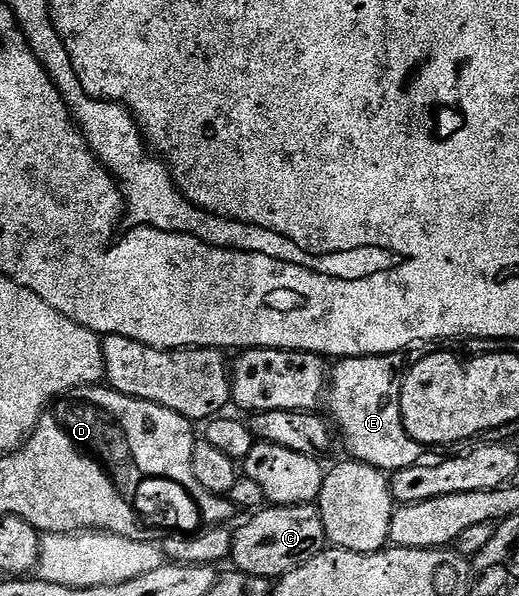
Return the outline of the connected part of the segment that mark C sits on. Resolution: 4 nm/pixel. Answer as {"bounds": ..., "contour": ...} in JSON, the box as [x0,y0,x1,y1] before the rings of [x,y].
{"bounds":[231,504,327,579],"contour":[[[315,504],[310,505],[273,505],[265,507],[249,516],[248,522],[232,535],[231,564],[235,568],[250,575],[279,579],[290,571],[302,567],[310,559],[317,557],[324,550],[327,542],[326,531],[323,529],[322,515]]]}

